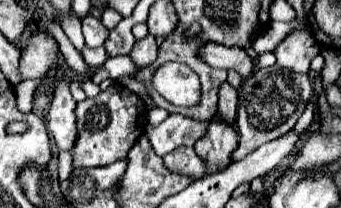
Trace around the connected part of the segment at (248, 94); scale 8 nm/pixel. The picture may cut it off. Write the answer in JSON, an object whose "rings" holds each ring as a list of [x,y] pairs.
{"rings":[[[263,53],[259,55],[258,65],[261,68],[257,69],[249,79],[245,79],[239,87],[239,107],[237,107],[237,133],[239,133],[239,147],[237,151],[233,153],[233,159],[239,161],[243,159],[245,155],[249,155],[251,151],[255,151],[259,145],[267,143],[267,141],[273,141],[281,135],[285,135],[291,127],[295,127],[297,119],[301,117],[301,113],[305,111],[305,105],[311,101],[313,97],[313,81],[309,75],[303,75],[303,73],[293,73],[289,69],[283,69],[276,63],[276,57],[273,53]]]}

